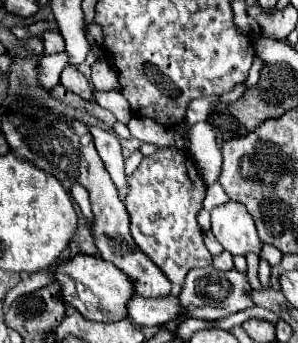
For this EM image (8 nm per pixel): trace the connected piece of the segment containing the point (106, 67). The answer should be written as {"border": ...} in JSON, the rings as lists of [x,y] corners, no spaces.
{"border":[[[106,60],[92,64],[92,82],[102,92],[122,92],[122,86],[118,82],[118,72]]]}

